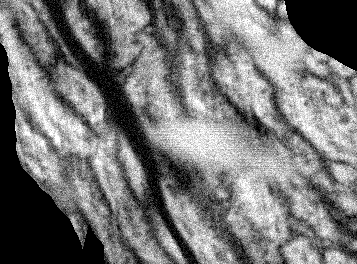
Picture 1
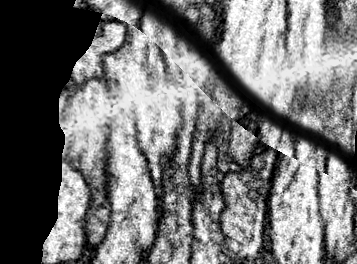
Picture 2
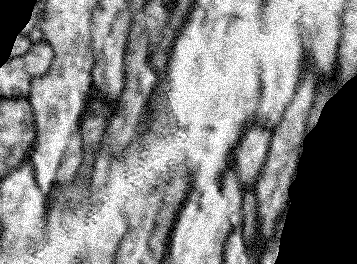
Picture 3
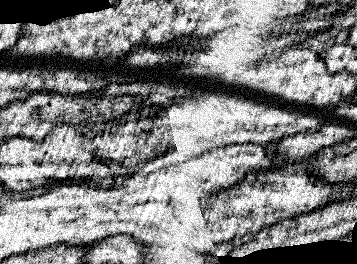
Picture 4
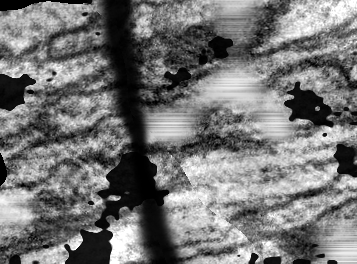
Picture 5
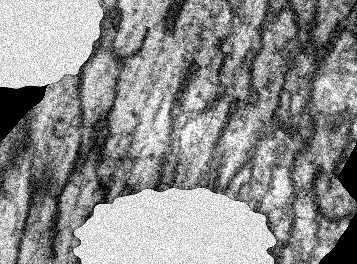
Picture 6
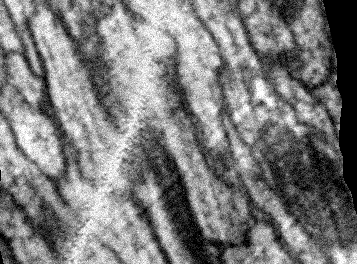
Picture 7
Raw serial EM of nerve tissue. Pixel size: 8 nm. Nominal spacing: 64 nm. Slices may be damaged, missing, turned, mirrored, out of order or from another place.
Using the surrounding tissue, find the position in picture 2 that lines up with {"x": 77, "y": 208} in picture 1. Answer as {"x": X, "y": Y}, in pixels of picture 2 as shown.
{"x": 353, "y": 120}

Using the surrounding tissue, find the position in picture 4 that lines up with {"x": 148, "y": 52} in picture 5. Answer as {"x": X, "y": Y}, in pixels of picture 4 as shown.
{"x": 139, "y": 42}

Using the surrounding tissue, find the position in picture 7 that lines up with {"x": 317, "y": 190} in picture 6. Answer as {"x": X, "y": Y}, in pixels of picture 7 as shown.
{"x": 287, "y": 67}

